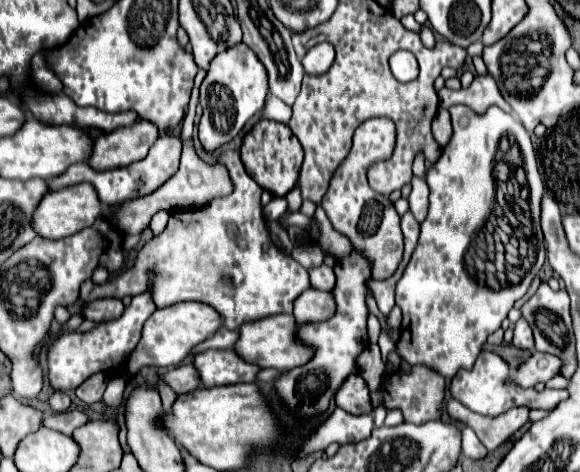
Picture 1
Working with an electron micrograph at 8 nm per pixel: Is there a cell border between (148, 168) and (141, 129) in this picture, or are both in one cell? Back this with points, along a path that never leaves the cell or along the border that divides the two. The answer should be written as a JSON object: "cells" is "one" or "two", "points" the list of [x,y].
{"cells":"two","points":[[87,163],[101,171],[129,166],[134,162],[143,160],[148,155],[150,148],[161,136]]}

